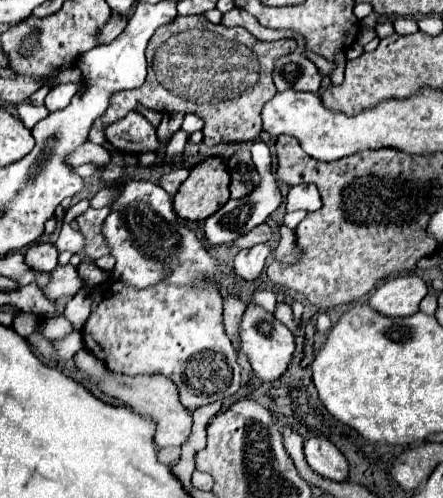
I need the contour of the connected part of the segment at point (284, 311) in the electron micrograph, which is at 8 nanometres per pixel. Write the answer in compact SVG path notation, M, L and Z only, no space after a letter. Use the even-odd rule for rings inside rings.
M278 302L276 304L276 310L274 310L274 316L278 320L282 320L290 330L294 330L294 334L298 336L298 330L300 330L300 322L294 320L294 314L292 314L292 308L290 304L284 304L284 302Z

